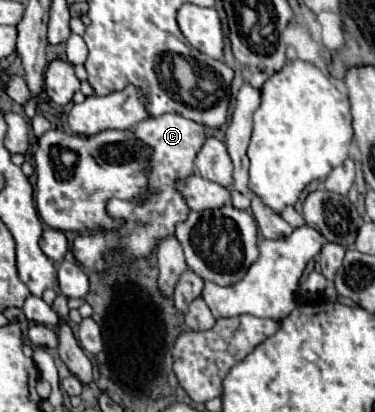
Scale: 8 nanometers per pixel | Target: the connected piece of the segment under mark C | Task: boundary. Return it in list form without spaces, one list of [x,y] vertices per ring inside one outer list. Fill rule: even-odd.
[[[165,113],[159,117],[147,117],[139,125],[135,125],[135,135],[139,141],[149,145],[153,149],[151,157],[151,173],[149,173],[149,201],[145,205],[127,203],[119,199],[111,199],[107,205],[107,213],[111,217],[123,217],[125,225],[117,233],[107,235],[81,235],[73,241],[73,255],[79,263],[89,267],[91,271],[103,271],[103,253],[107,249],[125,247],[135,257],[147,257],[159,239],[163,239],[167,233],[175,231],[175,225],[187,217],[189,207],[175,189],[175,179],[187,177],[193,173],[193,157],[201,149],[205,141],[205,131],[201,123],[195,123],[179,113]]]

